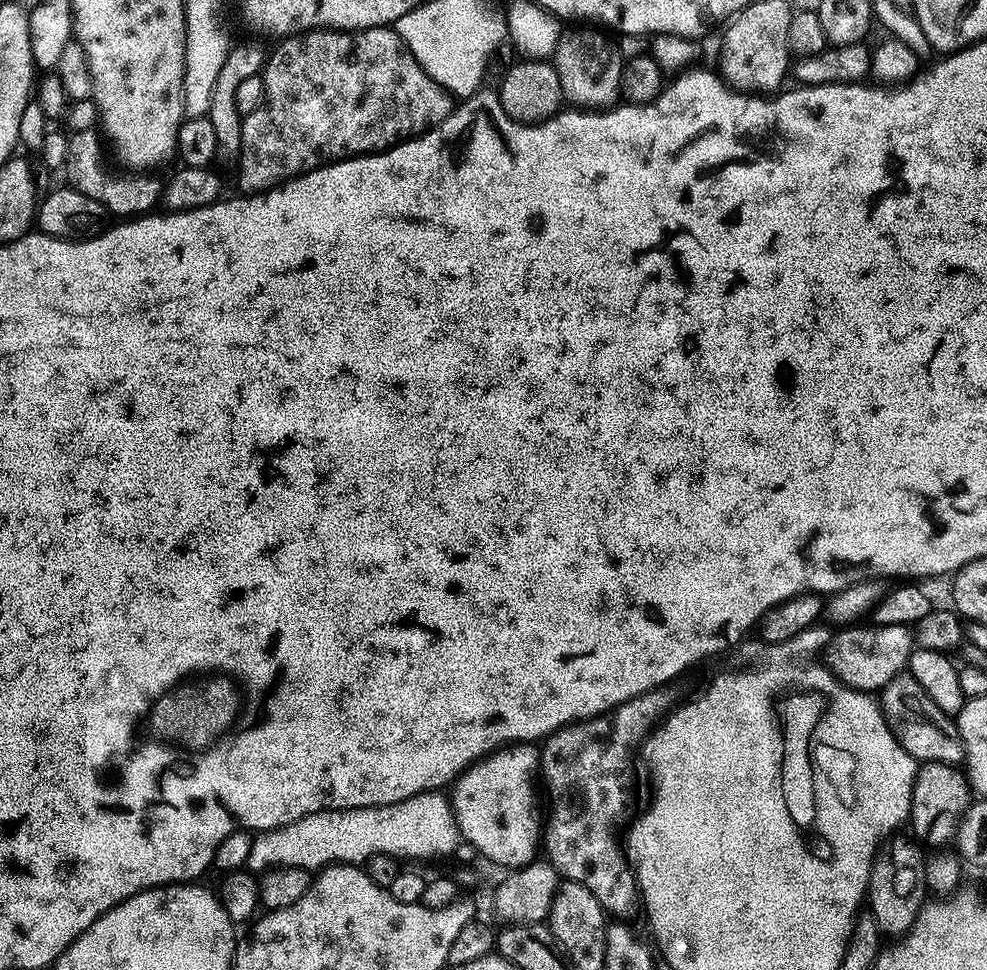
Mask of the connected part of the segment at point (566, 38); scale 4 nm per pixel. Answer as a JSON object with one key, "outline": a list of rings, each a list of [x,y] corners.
{"outline":[[[592,26],[573,28],[576,28],[573,32],[565,31],[561,35],[554,57],[556,73],[562,82],[564,99],[569,105],[580,110],[608,110],[621,99],[626,61],[620,55],[619,47],[614,40],[612,44],[610,37],[603,36],[608,34]]]}

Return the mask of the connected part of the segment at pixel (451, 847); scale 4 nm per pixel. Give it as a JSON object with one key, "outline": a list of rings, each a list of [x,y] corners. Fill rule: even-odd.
{"outline":[[[433,790],[430,792],[423,792],[417,796],[411,796],[406,798],[402,802],[394,802],[393,804],[383,804],[382,806],[374,806],[373,808],[331,808],[328,812],[315,812],[309,816],[303,816],[298,818],[294,822],[290,822],[285,828],[269,828],[261,831],[259,834],[253,835],[252,845],[250,846],[250,858],[246,865],[247,871],[258,874],[263,870],[267,870],[272,867],[283,866],[286,868],[307,868],[309,870],[319,870],[321,868],[327,868],[329,864],[355,864],[357,866],[363,865],[370,857],[375,856],[376,853],[390,854],[397,858],[405,858],[409,856],[412,860],[432,860],[435,856],[447,856],[451,857],[462,837],[460,834],[460,827],[456,824],[456,815],[453,814],[450,807],[450,800],[443,791]]]}

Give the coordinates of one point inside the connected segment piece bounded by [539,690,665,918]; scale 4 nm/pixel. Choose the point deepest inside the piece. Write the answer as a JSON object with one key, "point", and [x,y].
{"point":[587,766]}

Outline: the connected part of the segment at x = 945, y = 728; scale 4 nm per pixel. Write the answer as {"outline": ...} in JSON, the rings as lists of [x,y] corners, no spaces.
{"outline":[[[911,674],[895,676],[879,693],[878,699],[880,707],[884,709],[884,720],[888,723],[889,730],[902,750],[906,750],[906,754],[913,756],[917,762],[934,760],[959,765],[963,761],[964,743],[960,741],[955,719],[934,706],[930,694],[918,686]]]}

